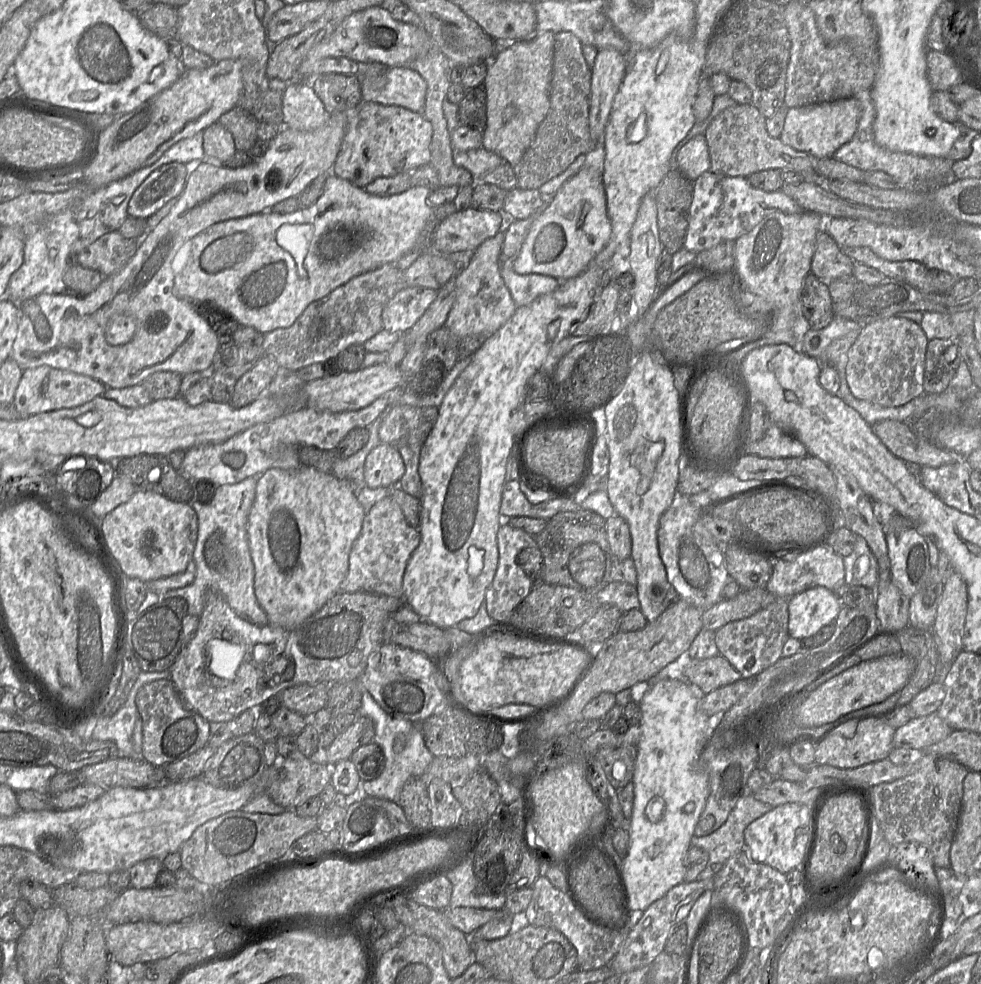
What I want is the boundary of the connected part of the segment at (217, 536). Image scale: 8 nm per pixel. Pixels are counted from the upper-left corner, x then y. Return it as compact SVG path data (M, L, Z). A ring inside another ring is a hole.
M251 476L235 484L218 486L209 503L189 503L198 518L198 538L193 552L195 579L187 587L156 592L159 601L172 597L183 598L188 603L188 614L200 617L205 608L207 593L216 591L244 620L258 626L269 624L267 614L255 595L255 568L247 535L248 515L255 500L257 480L258 476Z

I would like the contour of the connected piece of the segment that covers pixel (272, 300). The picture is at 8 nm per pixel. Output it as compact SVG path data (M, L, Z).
M330 172L327 174L323 194L309 207L300 207L295 212L287 214L263 211L247 217L225 220L208 227L193 237L190 240L191 250L187 263L183 270L175 275L174 294L184 300L192 301L193 307L200 306L201 303L208 303L210 305L205 308L219 310L222 313L226 312L229 317L234 318L240 325L250 326L262 334L267 334L279 328L288 328L309 304L327 296L352 278L384 265L394 264L414 249L430 252L433 231L437 225L434 209L427 203L430 193L431 190L426 187L411 187L398 195L375 196Z

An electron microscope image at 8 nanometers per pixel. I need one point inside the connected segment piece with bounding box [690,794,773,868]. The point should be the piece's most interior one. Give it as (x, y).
(726, 841)

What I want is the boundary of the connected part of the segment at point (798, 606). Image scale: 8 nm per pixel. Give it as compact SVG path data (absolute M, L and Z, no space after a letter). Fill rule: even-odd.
M822 586L809 588L788 599L788 635L801 640L816 634L837 618L842 603Z

